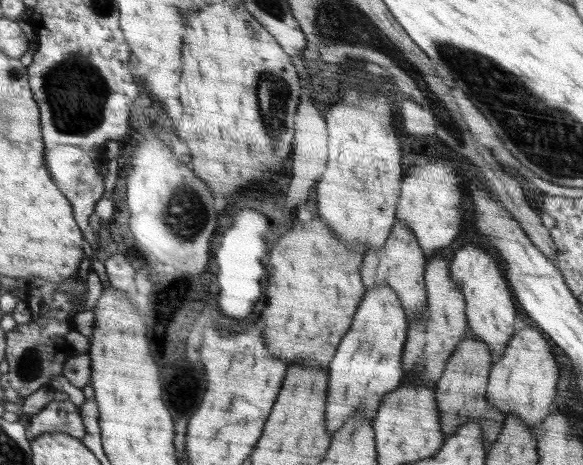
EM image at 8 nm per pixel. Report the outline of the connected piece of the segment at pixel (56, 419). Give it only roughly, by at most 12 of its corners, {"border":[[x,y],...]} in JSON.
{"border":[[53,400],[27,414],[31,439],[43,432],[85,437],[80,409]]}

